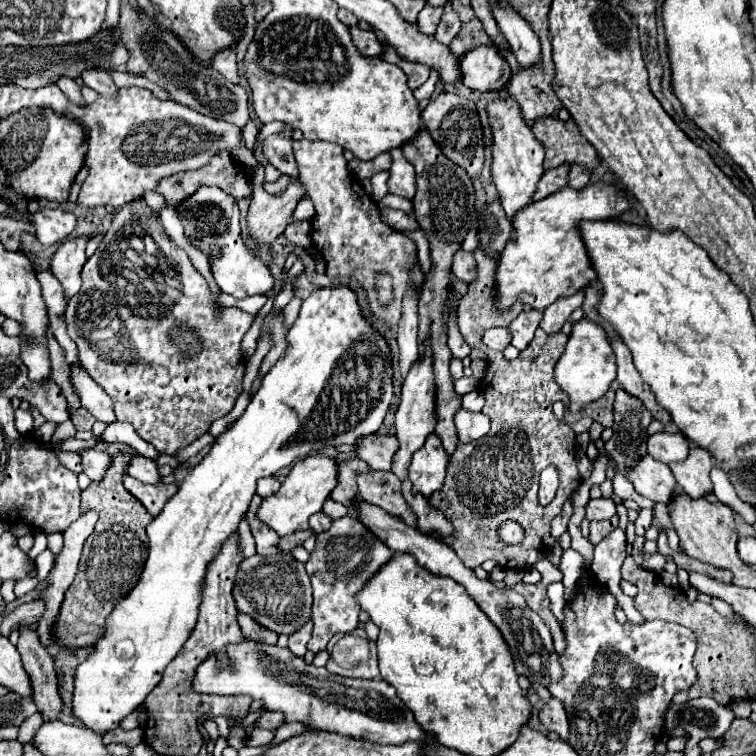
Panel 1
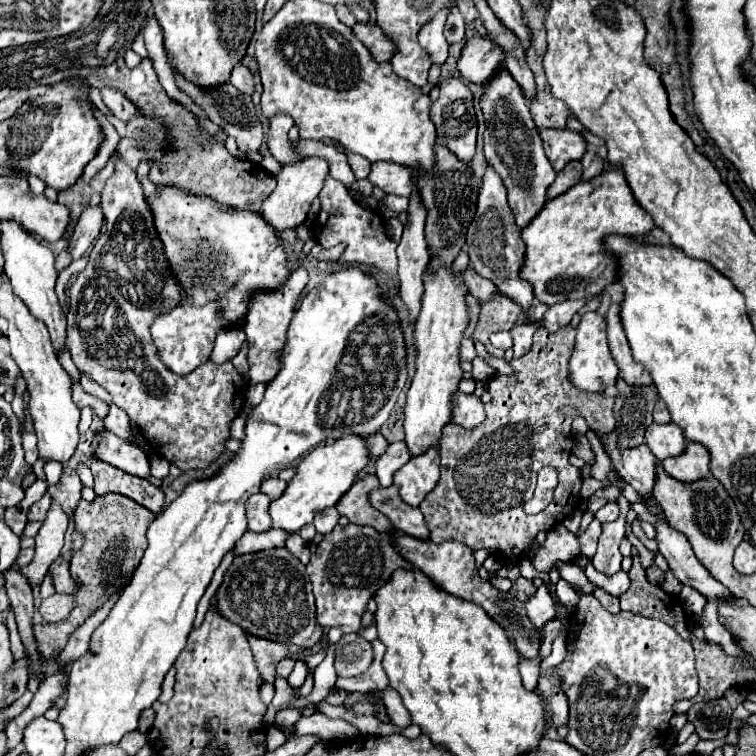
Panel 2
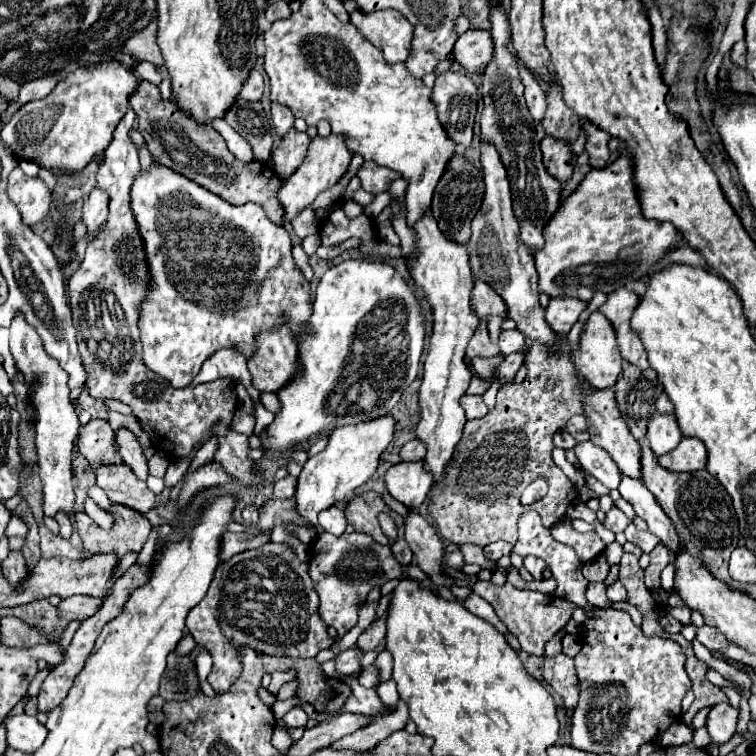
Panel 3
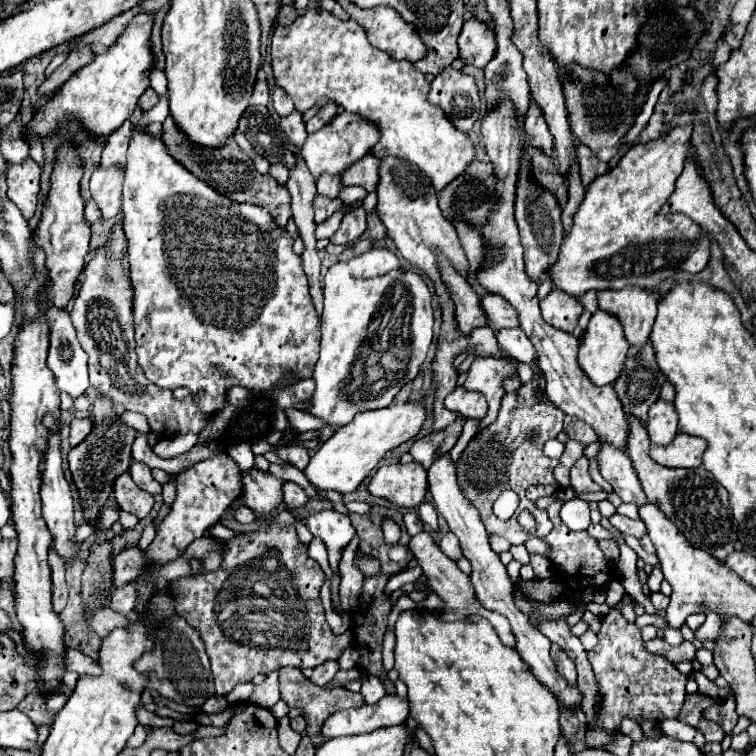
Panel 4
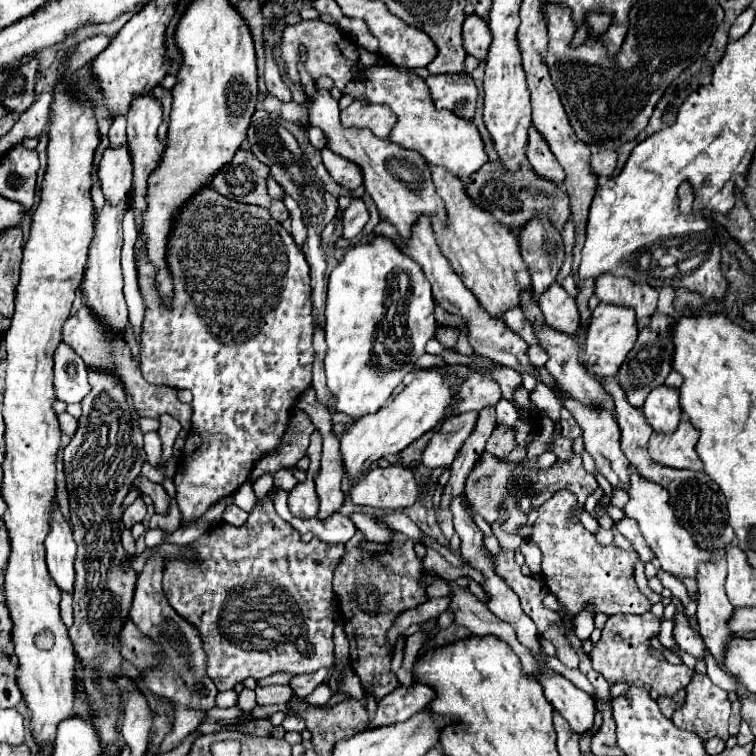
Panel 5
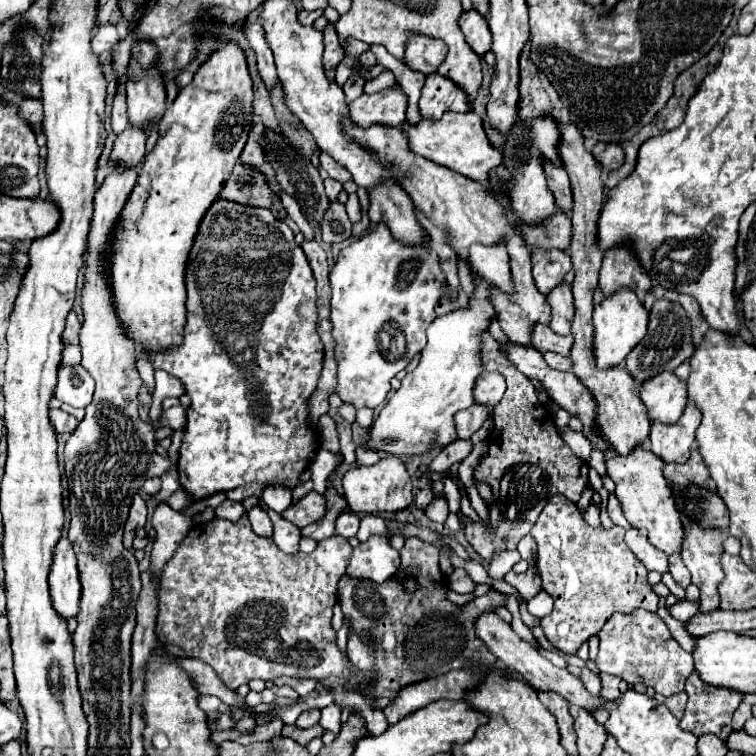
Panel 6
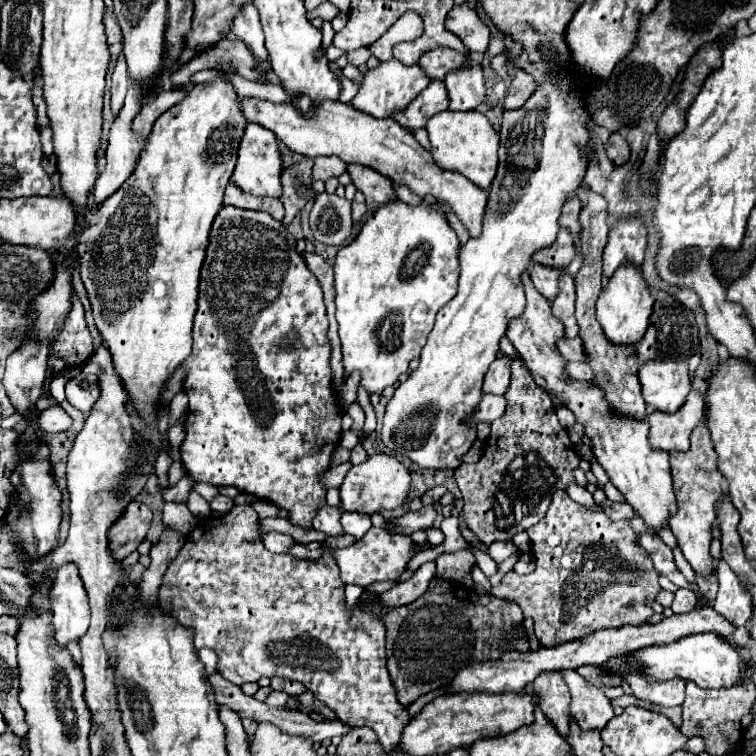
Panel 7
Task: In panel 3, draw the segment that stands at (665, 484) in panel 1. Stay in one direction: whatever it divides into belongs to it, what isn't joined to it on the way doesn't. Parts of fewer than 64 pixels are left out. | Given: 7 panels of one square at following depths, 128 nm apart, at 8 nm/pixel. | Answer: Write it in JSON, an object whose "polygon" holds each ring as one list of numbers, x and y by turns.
{"polygon":[[612,388,596,390,596,392,586,392,584,394,584,402,586,402,586,418,588,418,590,442,594,442,600,448,604,448,612,456,612,460,618,464,618,468,620,468,620,472,624,476,642,480,642,470,640,470,640,444,628,432,628,426,624,424,624,420,620,420,620,412,616,408,616,400,614,400]]}

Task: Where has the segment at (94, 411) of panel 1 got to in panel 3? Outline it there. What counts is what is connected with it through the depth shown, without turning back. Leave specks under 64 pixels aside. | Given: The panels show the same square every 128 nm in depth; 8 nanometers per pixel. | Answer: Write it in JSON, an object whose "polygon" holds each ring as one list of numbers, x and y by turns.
{"polygon":[[118,428,116,430,116,444,118,444,120,456,124,458,124,464,128,464,132,468,132,472,136,476,140,476,140,480,146,480,148,478,146,456,142,454,142,448,140,448,136,436,126,428]]}

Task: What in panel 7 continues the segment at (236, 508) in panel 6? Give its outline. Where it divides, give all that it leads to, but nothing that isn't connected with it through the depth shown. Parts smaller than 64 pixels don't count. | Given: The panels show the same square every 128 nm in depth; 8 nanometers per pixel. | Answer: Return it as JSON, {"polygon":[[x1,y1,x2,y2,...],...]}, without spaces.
{"polygon":[[218,494,218,496,210,502,210,508,212,508,216,514,226,514,226,512,230,512,234,506,236,506,234,500,228,498,228,496,222,496,222,494]]}

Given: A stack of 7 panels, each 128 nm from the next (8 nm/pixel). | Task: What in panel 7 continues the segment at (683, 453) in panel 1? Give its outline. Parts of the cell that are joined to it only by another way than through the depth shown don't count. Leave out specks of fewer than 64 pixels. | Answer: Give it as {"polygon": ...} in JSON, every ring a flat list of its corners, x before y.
{"polygon":[[652,362,642,364,638,372,642,396,650,410,678,412,690,392,688,364,686,362]]}

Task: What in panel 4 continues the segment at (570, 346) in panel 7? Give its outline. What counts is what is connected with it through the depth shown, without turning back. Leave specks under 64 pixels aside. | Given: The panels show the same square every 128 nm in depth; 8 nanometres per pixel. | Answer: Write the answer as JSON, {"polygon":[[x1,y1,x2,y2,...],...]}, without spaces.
{"polygon":[[484,292,482,298,480,298,480,306,486,314,486,322,488,326,498,332,502,328,514,328,518,326,518,320,516,320,516,310,498,294,492,294,492,292]]}

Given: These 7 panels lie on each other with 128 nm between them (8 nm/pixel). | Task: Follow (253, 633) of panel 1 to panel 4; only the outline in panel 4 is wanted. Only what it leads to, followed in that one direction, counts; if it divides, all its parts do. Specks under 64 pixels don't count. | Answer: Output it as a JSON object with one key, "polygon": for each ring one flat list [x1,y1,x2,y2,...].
{"polygon":[[280,668,280,692,282,692,282,700,288,702,290,708,298,706,304,710,304,718,306,718,306,732,312,740,314,746,320,746,324,740,316,740,316,732,320,732,320,724,324,724,324,720,338,710,344,708,358,708,364,704,364,698,360,692,350,692,344,686,316,686,310,682,310,678,306,678,302,674,300,668]]}

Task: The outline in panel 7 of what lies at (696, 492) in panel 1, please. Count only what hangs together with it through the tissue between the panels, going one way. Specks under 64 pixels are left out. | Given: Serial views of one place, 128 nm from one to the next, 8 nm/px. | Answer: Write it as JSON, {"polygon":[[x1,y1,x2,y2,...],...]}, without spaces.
{"polygon":[[692,390,686,404,680,408,680,412,672,414,670,418,664,412,652,412,648,416,650,424,650,444,656,450,678,450,686,452,690,448,690,434,692,430,702,422,704,418,704,398,700,392]]}

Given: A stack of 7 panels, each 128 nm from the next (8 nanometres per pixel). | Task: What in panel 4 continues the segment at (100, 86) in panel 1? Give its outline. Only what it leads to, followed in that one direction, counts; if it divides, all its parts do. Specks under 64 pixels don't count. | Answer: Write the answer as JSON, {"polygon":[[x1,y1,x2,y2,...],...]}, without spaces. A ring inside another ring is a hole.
{"polygon":[[126,120,114,134,108,136,106,146,102,150,102,168,112,168,118,166,122,172,126,170,126,150,132,140,132,124],[118,220,110,230,110,240,104,246,100,246,94,258,84,266,84,280,80,282,80,290,74,298,74,308,70,312,78,340,84,352,88,354,90,384,98,394,110,398,116,404,122,404,126,410,142,412,148,418,150,432,158,436,162,434,162,438,174,438,188,432,202,432,210,418,200,412,200,406,196,404,194,396,176,400,172,392,152,384,136,362,132,320,134,288,128,272,122,266,126,250,128,238,122,220],[252,468,242,472,242,498,248,508,256,512,258,520,268,520,270,528,258,528,258,532,238,536,226,542,224,562,216,572,204,574,196,580,180,578,170,582,170,588,178,600,178,614,200,634,206,652,212,662,214,686,218,696,228,694,240,682,252,682,260,672,268,674,280,666,296,668,316,668,324,660,338,660,342,652,352,644,352,632,336,635,324,616,324,606,320,602,320,588,326,580,320,564,306,554,306,544,302,544,294,528,282,528,272,522,270,512,282,500,282,480,274,478,270,472]]}

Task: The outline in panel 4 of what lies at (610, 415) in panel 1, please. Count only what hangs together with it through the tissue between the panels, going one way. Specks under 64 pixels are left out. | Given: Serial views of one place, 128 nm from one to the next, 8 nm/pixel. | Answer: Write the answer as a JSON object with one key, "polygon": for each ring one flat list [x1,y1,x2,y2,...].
{"polygon":[[536,360,532,362,532,370,534,370,534,378,528,384,522,384,516,392,504,394,498,418,470,440,466,450,460,454,456,466,458,486,464,492,464,496,472,500,472,506,476,506,476,510,480,512,488,536,502,536,510,540,510,544,522,544,526,540,526,534,520,530,516,516,512,516,510,520,500,520,492,512,492,506,500,496,500,492,512,490,518,494,520,506,534,506,534,518,536,522,540,522,540,534,546,536,552,530,552,520,548,518,546,510,540,510,536,508,536,504,526,500,524,492,532,484,558,486,552,472,558,462,546,458,542,448,550,438,556,438,560,434,566,414,560,408,556,408,556,404,552,404,546,394,542,396,536,394,542,392,542,388,538,386,542,370]]}

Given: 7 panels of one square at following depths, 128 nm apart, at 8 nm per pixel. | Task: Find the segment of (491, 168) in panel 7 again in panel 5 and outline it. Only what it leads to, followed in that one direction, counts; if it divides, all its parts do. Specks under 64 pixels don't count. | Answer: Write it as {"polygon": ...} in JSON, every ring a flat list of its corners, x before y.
{"polygon":[[316,18,316,20,302,20,294,26,286,26,280,40,280,56,284,62,284,72,288,80,300,88,304,88,298,74,298,60,302,46,306,48,304,66,312,78,328,76,334,80,334,86,342,94,348,94,360,102,386,104,392,108,392,112,398,116,398,122,388,136,390,142,420,152,430,166,442,166,458,178,470,176,472,172,476,172,476,168,488,162,476,126,472,122,460,120,456,114,448,110,436,110,430,100,430,92,424,78,420,78,416,72,398,70,380,54,376,54,374,58,374,52,358,46,350,36,340,32,334,24]]}

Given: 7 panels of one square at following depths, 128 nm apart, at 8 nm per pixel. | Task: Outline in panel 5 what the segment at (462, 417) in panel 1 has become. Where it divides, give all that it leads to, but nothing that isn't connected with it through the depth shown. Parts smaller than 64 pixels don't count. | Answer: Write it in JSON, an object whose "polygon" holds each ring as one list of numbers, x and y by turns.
{"polygon":[[472,374,460,388,458,396,450,404,448,412,480,412,482,408,500,400,500,388,496,380,488,380,480,374]]}

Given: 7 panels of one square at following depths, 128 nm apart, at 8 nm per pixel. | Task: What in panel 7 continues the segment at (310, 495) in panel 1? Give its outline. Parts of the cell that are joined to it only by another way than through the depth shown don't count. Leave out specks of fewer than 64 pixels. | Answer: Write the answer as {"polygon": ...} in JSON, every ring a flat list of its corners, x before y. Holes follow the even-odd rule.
{"polygon":[[548,76,540,86,538,90,532,94,532,98,528,100,528,104,524,104,524,108,516,110,516,112,510,112,506,110,504,112,504,120,502,120,502,130,500,130,500,166,498,166,498,174,492,182,492,188,490,188,490,194,488,194,488,206,486,206,486,216,484,216,484,228,482,228,482,234,478,238,470,238,462,250,460,250,460,280,458,280,458,292,456,296,438,312,436,316,436,324,432,328,432,332,428,334,428,342,426,346,422,348,422,354,420,354,420,366,410,372,410,376,400,382,400,386,396,388,392,400,388,402,386,406,386,414,384,414,384,424,382,424,382,432,380,432,380,438,382,438,382,444,400,454,400,456,408,456,412,462,416,462,420,468,458,468,462,462,462,454,468,452,468,448,472,446,472,442,476,440,476,428,474,426,466,426,464,420,472,414,472,410,476,408,476,404,482,400,482,382,484,382,484,374,488,370,488,366,496,360,496,352,498,352,498,342,500,338,504,336,506,332,506,326,508,326,508,320,512,320,512,316,520,316,520,312,524,310,524,304,526,304,526,298,524,298,524,288,522,288,522,282,520,282,520,274,526,270,528,266,528,260,532,258,532,254,544,246,550,246,554,240,556,240,556,234,560,230,558,226,558,216,560,216,560,204,564,204,564,196,568,194,574,194,576,188,582,184,584,180,584,174,586,174,586,166,588,166,588,160,590,160,590,148,588,148,588,142,590,142,590,136,588,136,588,118,584,116,584,110,580,108,582,100,580,100,580,88,572,88,572,96,568,96,568,88,560,88,560,80,564,80,564,84,574,84,572,76],[572,110,578,112,580,116,578,118,572,118]]}

